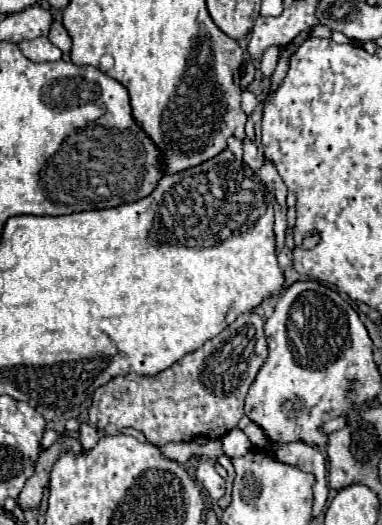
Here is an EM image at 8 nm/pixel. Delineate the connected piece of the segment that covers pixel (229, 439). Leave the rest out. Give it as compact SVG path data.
M232 429L230 433L226 433L222 437L222 443L224 443L224 455L228 459L242 457L242 455L246 455L250 451L250 441L244 435L244 431L240 431L240 429Z

